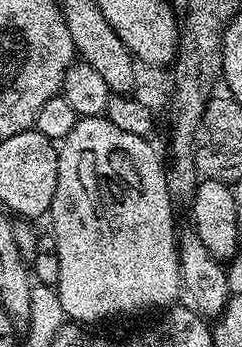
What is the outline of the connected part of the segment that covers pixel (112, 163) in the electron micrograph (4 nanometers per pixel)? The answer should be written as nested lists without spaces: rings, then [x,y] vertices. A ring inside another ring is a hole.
[[[98,116],[96,118],[78,117],[75,128],[67,132],[65,138],[60,139],[57,151],[59,164],[59,180],[55,184],[55,196],[49,209],[48,217],[53,218],[51,237],[55,243],[55,253],[59,260],[59,280],[55,287],[57,298],[61,301],[61,310],[66,314],[68,321],[73,324],[93,324],[100,318],[117,318],[120,314],[137,314],[140,310],[153,310],[156,306],[168,308],[182,297],[181,269],[177,255],[178,231],[173,230],[173,205],[175,199],[169,193],[169,175],[166,163],[161,162],[157,150],[152,146],[150,139],[135,132],[127,132],[113,122],[112,117]]]

